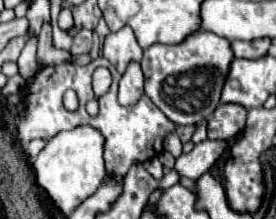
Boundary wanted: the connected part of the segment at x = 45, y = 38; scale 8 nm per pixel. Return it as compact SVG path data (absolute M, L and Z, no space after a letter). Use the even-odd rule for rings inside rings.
M46 23L40 31L40 37L38 37L38 53L36 53L36 59L40 65L60 65L64 61L70 61L70 53L68 51L62 51L62 49L56 49L52 45L52 25Z

